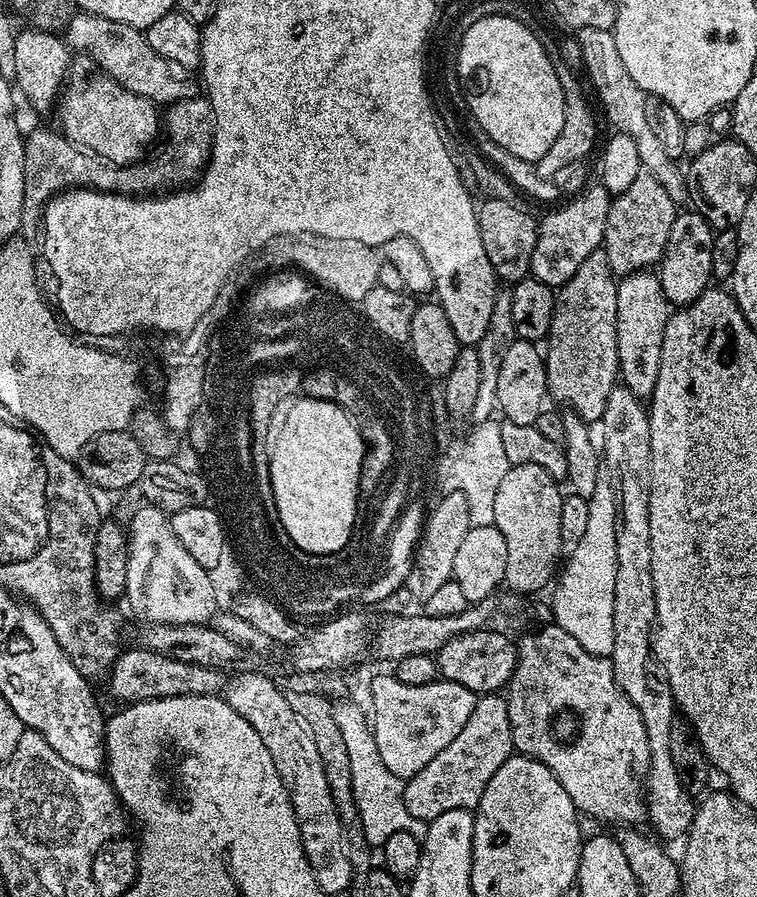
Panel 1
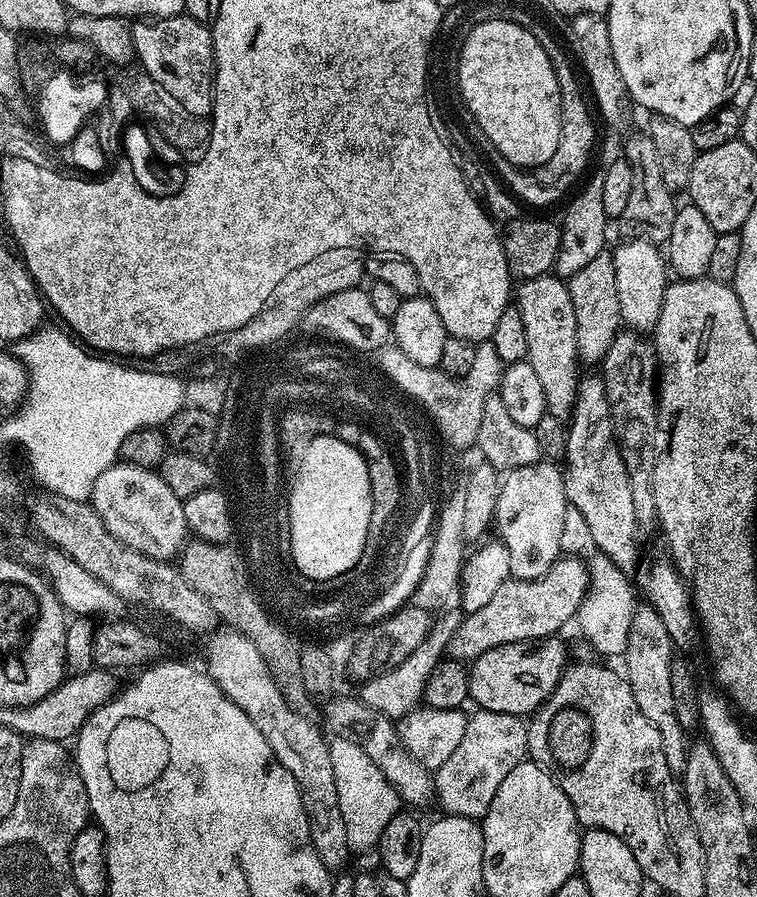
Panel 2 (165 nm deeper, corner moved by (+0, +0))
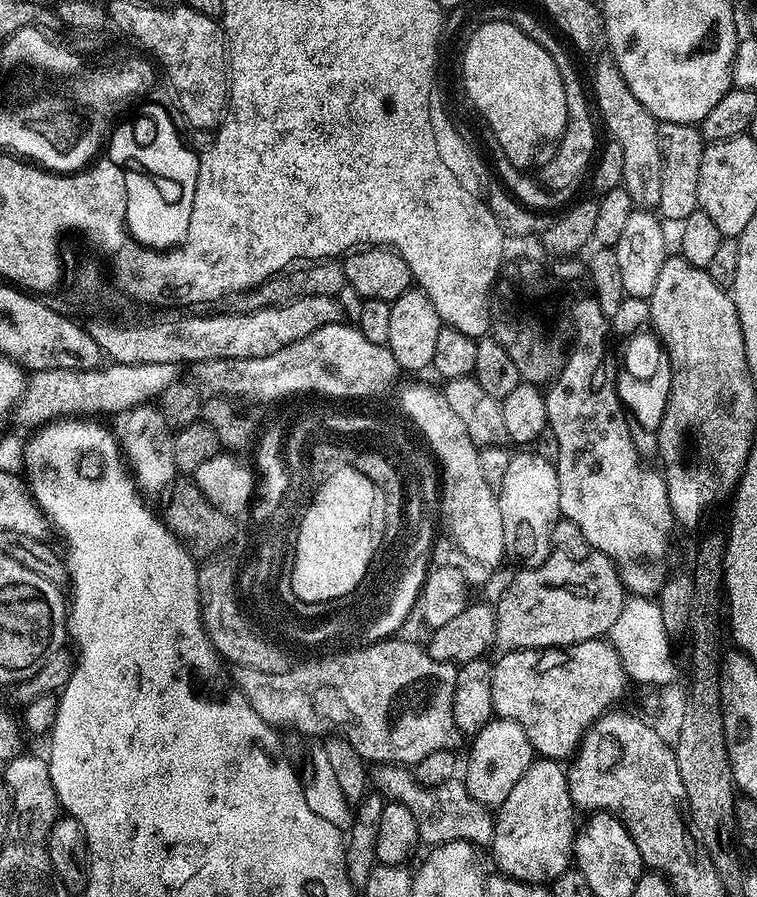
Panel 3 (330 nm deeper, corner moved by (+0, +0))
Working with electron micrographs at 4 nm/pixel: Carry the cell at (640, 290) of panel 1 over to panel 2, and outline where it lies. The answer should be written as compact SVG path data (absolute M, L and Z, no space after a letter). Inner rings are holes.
M628 238L625 241L610 252L618 285L620 319L625 329L648 334L655 329L658 314L662 314L662 298L670 283L670 269L665 253L649 240Z

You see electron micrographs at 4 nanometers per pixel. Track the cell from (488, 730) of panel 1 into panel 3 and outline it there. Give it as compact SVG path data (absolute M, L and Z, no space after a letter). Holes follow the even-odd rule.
M494 718L486 726L482 726L478 735L471 737L470 744L472 749L468 752L468 765L465 768L463 765L462 768L464 785L468 787L472 797L485 808L499 809L500 804L506 802L510 790L514 790L518 778L522 778L522 774L526 774L532 764L534 753L530 738L526 730L518 726L518 722Z

